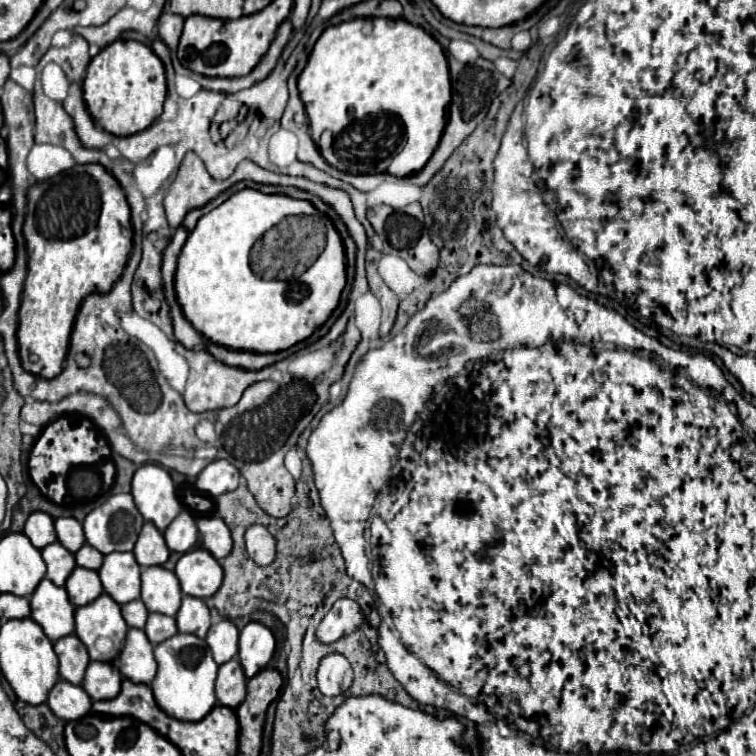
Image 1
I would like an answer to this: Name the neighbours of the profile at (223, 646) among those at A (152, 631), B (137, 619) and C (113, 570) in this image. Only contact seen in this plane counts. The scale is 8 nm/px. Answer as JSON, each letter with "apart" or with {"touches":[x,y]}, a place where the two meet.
{"A":"apart","B":"apart","C":"apart"}

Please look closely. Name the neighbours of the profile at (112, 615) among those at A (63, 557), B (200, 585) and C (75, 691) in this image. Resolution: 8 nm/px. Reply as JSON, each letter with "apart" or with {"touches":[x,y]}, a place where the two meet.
{"A":"apart","B":"apart","C":"apart"}

